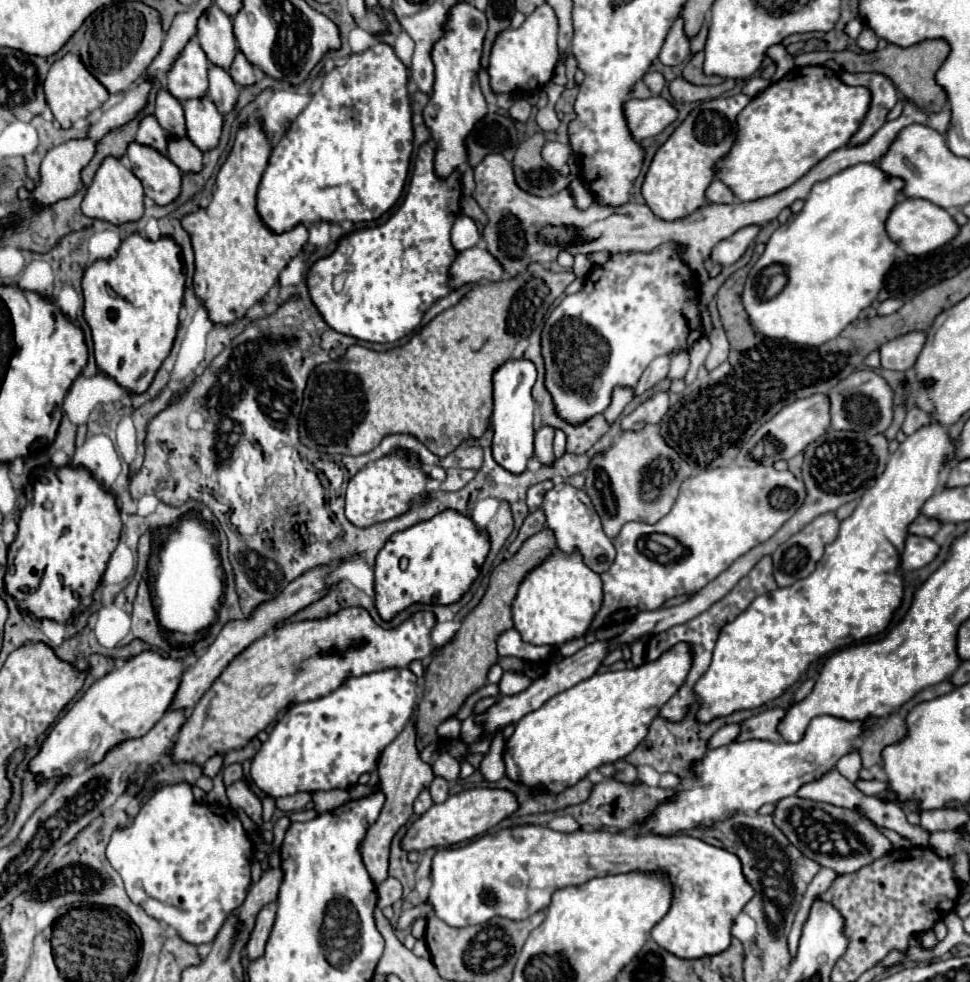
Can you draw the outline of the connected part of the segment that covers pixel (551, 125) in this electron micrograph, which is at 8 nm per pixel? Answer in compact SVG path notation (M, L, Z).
M549 106L543 108L543 110L537 114L537 122L539 122L539 126L541 126L543 130L547 130L547 132L557 130L557 126L559 126L559 120L557 120L557 116L551 112Z

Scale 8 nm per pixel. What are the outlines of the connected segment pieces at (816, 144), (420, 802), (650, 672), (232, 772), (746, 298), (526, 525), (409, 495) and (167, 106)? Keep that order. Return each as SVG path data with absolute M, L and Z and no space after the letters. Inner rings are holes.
M827 66L793 68L779 82L769 84L759 92L737 116L737 138L731 150L715 164L715 176L735 194L737 200L749 202L771 196L801 176L805 176L815 164L819 164L833 150L845 146L859 130L871 104L871 92L865 86L847 86Z
M423 790L419 796L417 796L417 800L415 800L415 814L425 814L429 808L433 806L433 800L431 800L431 796L429 796L429 790Z
M679 642L663 652L657 660L645 662L637 668L623 668L611 672L597 672L585 682L575 684L573 688L553 696L539 710L529 712L515 724L515 732L505 748L505 768L511 780L519 780L523 784L545 784L549 792L559 792L563 784L575 784L601 764L611 764L619 758L625 758L635 750L639 740L647 734L651 720L659 714L661 706L677 694L677 690L685 684L685 678L693 664L693 650L687 642Z
M231 764L223 770L223 778L225 778L225 786L229 786L235 780L243 778L243 766L241 764Z
M857 164L823 182L817 182L805 200L803 210L799 214L791 214L789 220L771 234L765 252L747 274L741 302L749 316L751 328L765 338L789 340L801 346L821 346L837 338L841 330L861 314L861 310L875 302L883 286L883 278L895 260L897 246L885 232L885 220L899 200L901 188L903 180L885 176L875 164ZM771 264L783 266L787 284L771 300L761 300L755 292L755 276Z
M541 510L531 512L531 514L525 518L525 522L523 522L523 526L521 526L519 534L517 534L517 538L511 542L509 552L511 552L511 554L515 554L527 538L531 538L531 536L533 536L533 534L537 534L537 532L541 532L543 528L545 528L545 514L543 514Z
M389 454L377 462L373 462L371 466L363 468L361 472L357 472L347 486L347 498L345 498L345 516L351 524L365 528L389 518L395 518L403 512L407 512L407 508L411 506L411 500L415 496L425 496L425 482L427 482L427 474L423 472L423 468L409 468L405 462L403 454Z
M161 88L155 96L155 116L159 124L173 136L185 136L185 116L181 102L165 88Z

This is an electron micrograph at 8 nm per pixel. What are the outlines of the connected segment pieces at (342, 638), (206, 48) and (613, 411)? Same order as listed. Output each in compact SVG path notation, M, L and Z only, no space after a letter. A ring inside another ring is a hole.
M341 608L337 614L331 614L323 620L303 620L303 622L287 622L283 626L273 628L269 634L255 640L249 648L245 648L215 680L215 684L205 692L199 704L191 710L187 724L183 724L179 732L179 740L175 740L175 752L171 758L175 762L195 762L205 764L215 754L225 754L235 748L243 748L257 732L265 730L271 722L283 718L291 704L315 700L333 692L347 676L363 676L367 672L377 672L383 668L405 668L413 660L421 660L431 656L435 646L431 644L431 632L435 626L433 612L415 612L397 628L385 630L381 628L365 608Z
M213 4L201 14L197 22L197 40L211 64L225 70L231 66L237 48L233 36L233 22L219 6Z
M617 386L615 390L613 390L613 398L611 398L611 404L605 408L605 418L607 418L607 422L611 424L621 412L623 412L623 408L629 404L629 400L633 398L633 388L625 388L625 386Z

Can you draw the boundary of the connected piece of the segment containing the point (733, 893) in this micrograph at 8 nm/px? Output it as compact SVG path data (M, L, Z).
M517 826L503 828L493 834L475 838L473 842L459 848L439 848L431 862L431 888L425 898L425 904L449 926L461 928L471 924L483 924L495 916L507 920L525 920L539 910L545 910L551 902L551 894L565 886L579 886L595 876L621 874L631 870L653 872L661 868L667 872L673 884L673 904L665 918L655 924L651 938L667 952L683 960L695 960L705 956L721 954L731 944L731 928L743 906L755 896L753 886L747 882L741 860L717 846L711 846L699 838L679 834L679 836L633 836L629 832L555 832L547 826Z

